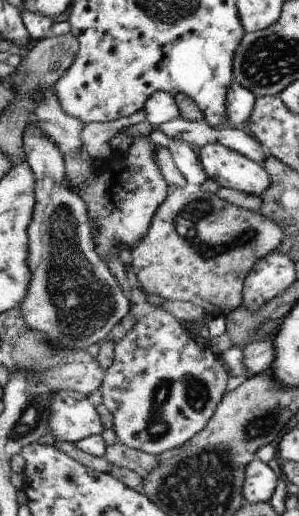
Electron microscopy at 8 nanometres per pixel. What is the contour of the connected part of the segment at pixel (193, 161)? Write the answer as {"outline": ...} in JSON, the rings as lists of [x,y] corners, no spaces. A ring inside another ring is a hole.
{"outline":[[[170,139],[169,151],[173,155],[173,161],[183,173],[189,186],[198,187],[209,179],[205,169],[203,169],[197,153],[193,151],[193,147],[185,141],[179,139]]]}

